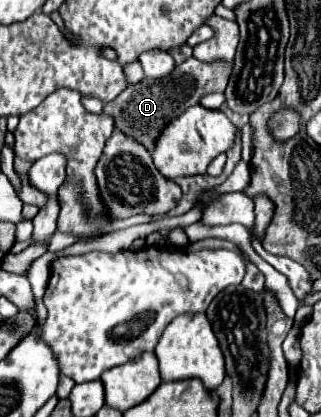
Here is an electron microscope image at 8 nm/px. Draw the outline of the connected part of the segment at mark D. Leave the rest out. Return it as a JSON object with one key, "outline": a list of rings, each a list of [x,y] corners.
{"outline":[[[190,57],[182,65],[176,65],[176,69],[166,77],[142,79],[140,83],[130,85],[112,103],[104,105],[104,113],[114,119],[116,127],[132,127],[132,137],[140,141],[148,153],[152,153],[162,129],[182,115],[190,103],[198,103],[204,95],[222,93],[226,89],[228,75],[232,71],[230,67],[232,65],[224,67],[224,63],[200,63],[198,59]]]}

